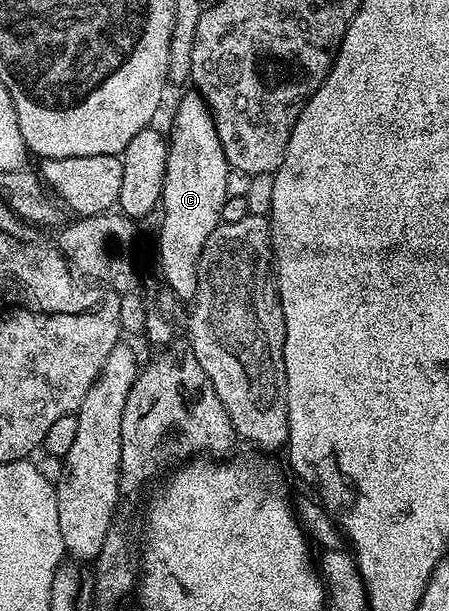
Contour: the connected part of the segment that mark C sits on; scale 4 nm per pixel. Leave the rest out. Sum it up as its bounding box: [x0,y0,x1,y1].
[160,93,230,301]

